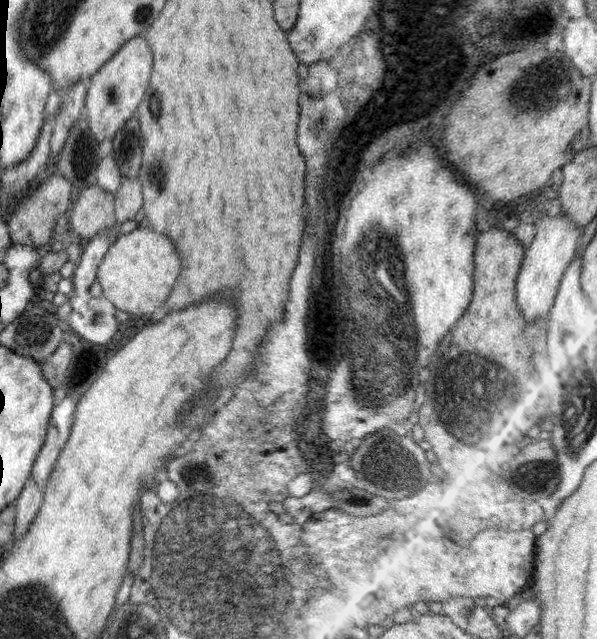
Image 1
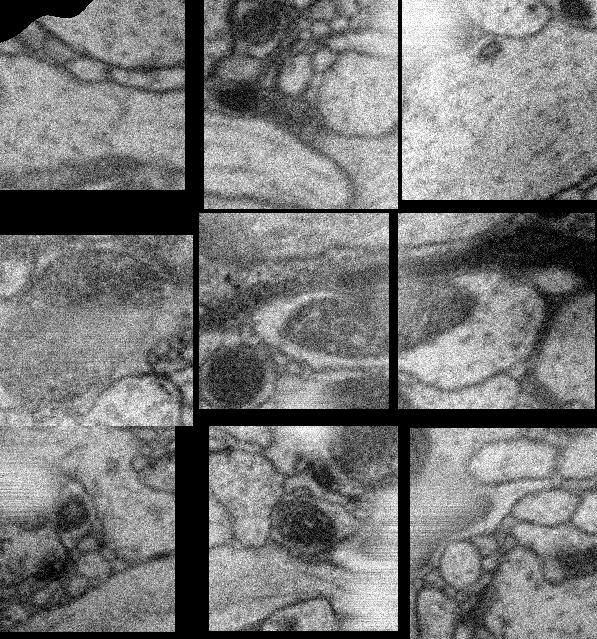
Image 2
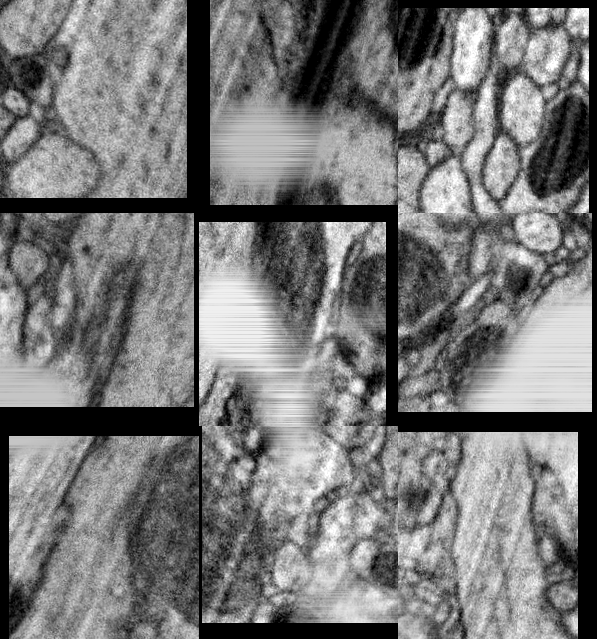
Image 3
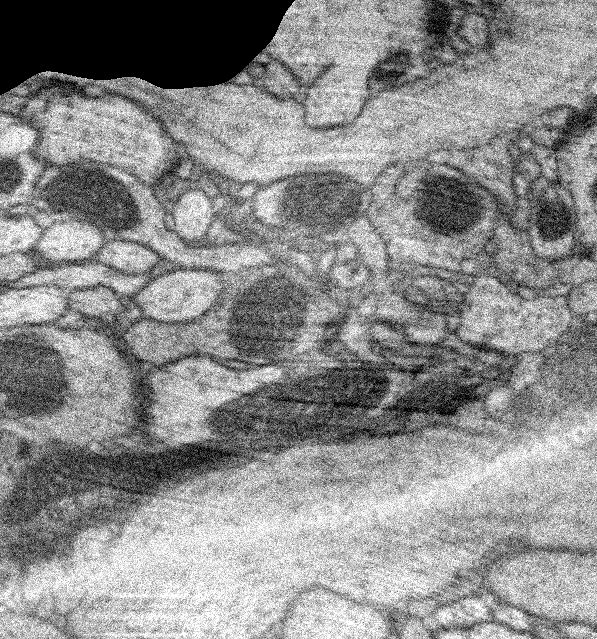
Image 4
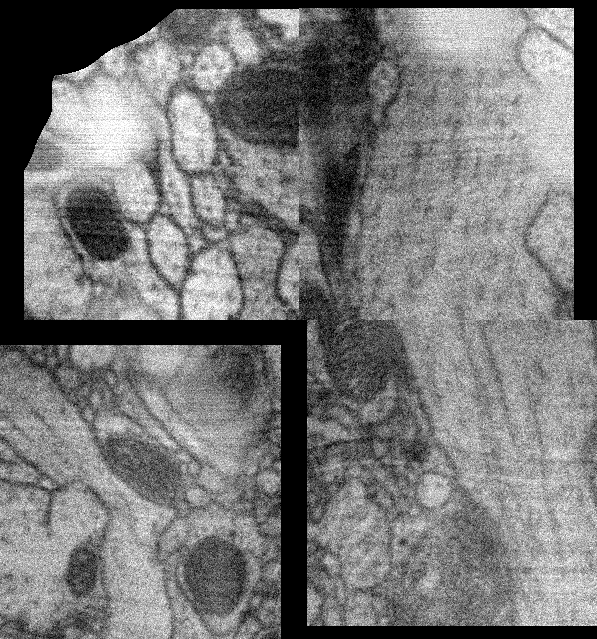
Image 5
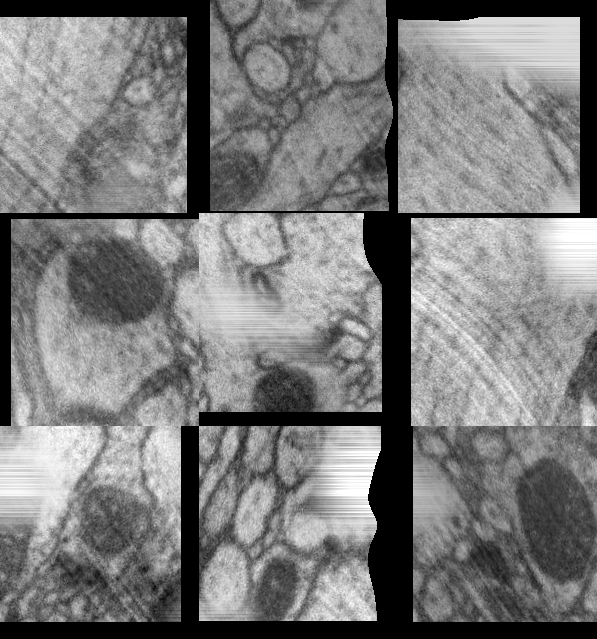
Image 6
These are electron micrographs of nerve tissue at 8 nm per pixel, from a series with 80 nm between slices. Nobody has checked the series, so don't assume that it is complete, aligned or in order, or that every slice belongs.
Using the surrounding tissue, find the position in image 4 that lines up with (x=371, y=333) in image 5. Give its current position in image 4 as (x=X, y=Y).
(x=313, y=424)

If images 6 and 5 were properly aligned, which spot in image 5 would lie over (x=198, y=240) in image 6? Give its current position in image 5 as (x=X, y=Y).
(x=178, y=71)

